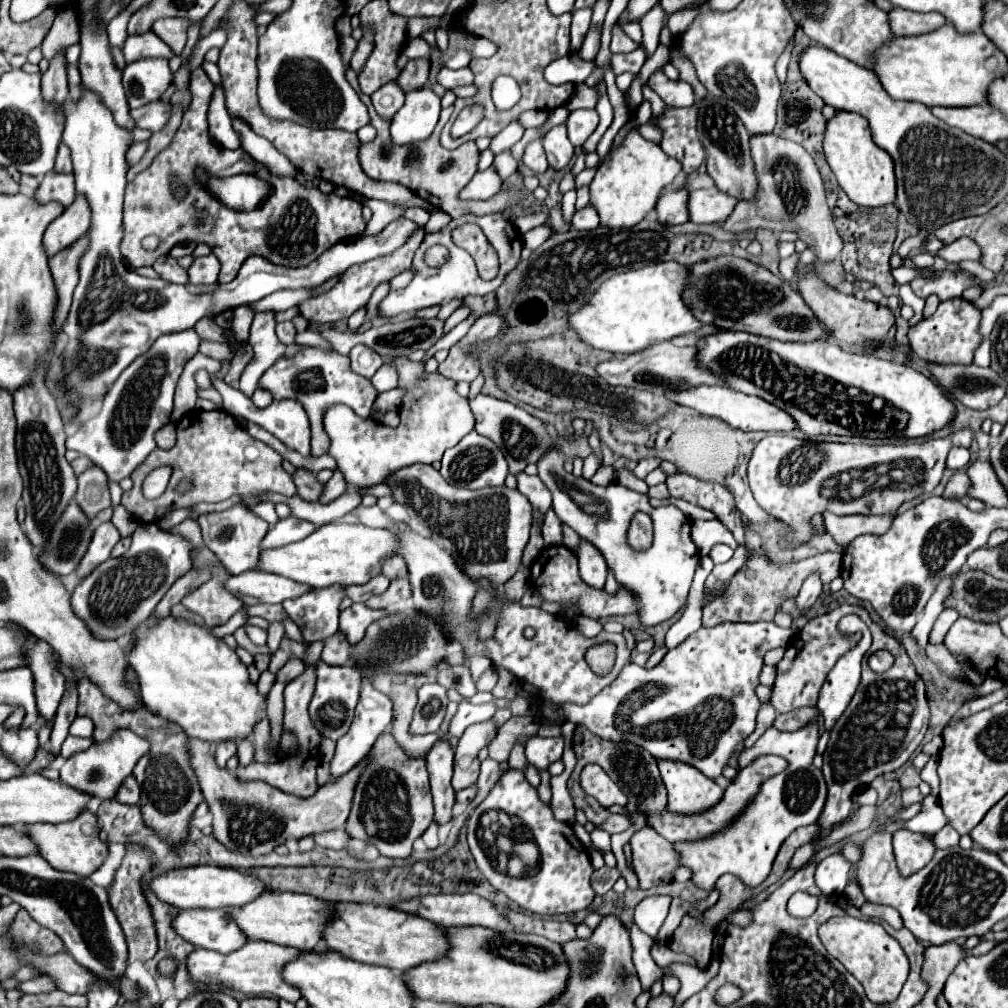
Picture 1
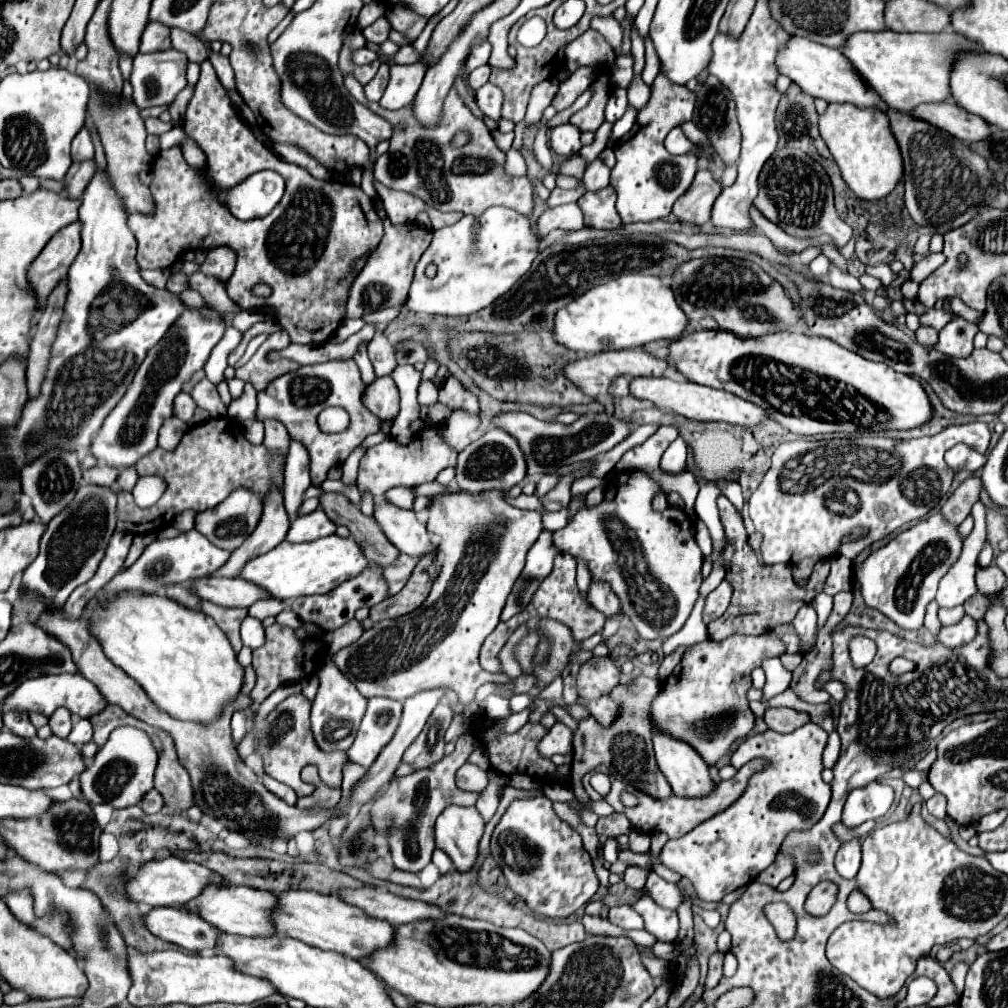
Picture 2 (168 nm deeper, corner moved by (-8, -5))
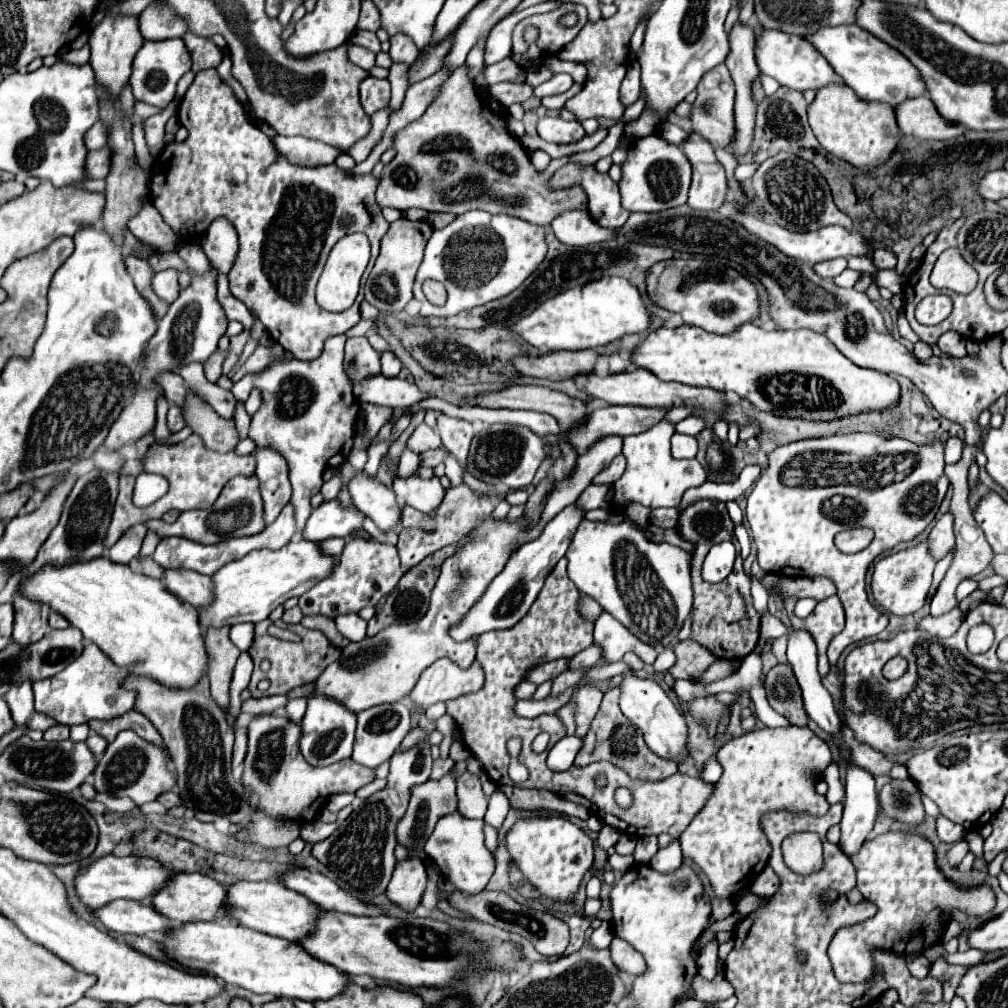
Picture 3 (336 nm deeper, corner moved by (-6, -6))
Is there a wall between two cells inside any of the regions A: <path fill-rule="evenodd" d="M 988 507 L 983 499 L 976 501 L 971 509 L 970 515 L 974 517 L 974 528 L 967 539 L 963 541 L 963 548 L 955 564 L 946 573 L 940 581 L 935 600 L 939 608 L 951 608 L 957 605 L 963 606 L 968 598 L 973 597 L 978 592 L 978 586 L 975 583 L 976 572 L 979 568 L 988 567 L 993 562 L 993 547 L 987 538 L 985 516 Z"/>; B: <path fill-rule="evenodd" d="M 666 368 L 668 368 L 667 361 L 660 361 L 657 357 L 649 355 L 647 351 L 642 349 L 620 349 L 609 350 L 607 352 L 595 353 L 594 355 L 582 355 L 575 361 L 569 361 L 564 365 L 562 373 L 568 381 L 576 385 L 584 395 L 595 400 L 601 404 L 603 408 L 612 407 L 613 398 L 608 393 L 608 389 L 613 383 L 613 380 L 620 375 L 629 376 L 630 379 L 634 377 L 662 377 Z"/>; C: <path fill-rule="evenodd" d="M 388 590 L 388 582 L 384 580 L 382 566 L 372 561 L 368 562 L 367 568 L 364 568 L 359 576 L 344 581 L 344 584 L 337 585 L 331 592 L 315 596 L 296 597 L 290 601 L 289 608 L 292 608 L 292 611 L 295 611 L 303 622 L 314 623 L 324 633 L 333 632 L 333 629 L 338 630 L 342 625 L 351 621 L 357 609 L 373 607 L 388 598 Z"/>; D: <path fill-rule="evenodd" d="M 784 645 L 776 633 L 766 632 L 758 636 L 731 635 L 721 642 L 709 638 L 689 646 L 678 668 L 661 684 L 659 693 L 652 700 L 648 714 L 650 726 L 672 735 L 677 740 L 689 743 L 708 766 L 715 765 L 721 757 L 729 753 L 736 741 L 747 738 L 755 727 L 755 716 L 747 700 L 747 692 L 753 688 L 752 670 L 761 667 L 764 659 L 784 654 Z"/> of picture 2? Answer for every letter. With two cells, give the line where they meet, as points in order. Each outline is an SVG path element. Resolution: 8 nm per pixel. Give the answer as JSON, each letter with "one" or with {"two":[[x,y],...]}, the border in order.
{"A":{"two":[[986,537],[976,557],[978,568]]},"B":"one","C":"one","D":"one"}

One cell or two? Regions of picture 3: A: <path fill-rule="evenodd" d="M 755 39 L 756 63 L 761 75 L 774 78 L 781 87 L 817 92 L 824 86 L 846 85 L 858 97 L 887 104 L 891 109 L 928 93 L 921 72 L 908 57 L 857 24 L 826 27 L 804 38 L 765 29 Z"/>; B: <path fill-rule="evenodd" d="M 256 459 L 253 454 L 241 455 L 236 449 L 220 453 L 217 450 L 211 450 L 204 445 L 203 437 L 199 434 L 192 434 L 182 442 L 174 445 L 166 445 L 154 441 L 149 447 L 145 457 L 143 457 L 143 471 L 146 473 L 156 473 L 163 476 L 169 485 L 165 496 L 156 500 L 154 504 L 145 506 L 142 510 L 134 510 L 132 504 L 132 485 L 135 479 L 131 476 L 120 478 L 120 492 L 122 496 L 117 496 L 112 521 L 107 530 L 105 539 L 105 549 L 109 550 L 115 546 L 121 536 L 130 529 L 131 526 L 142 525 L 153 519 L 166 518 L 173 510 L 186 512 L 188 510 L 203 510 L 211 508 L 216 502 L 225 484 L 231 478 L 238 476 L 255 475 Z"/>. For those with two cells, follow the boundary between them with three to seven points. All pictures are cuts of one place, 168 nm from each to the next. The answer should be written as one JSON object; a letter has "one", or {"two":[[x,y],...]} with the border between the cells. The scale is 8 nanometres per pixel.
{"A":{"two":[[803,38],[817,49],[843,79],[845,84]]},"B":"one"}

